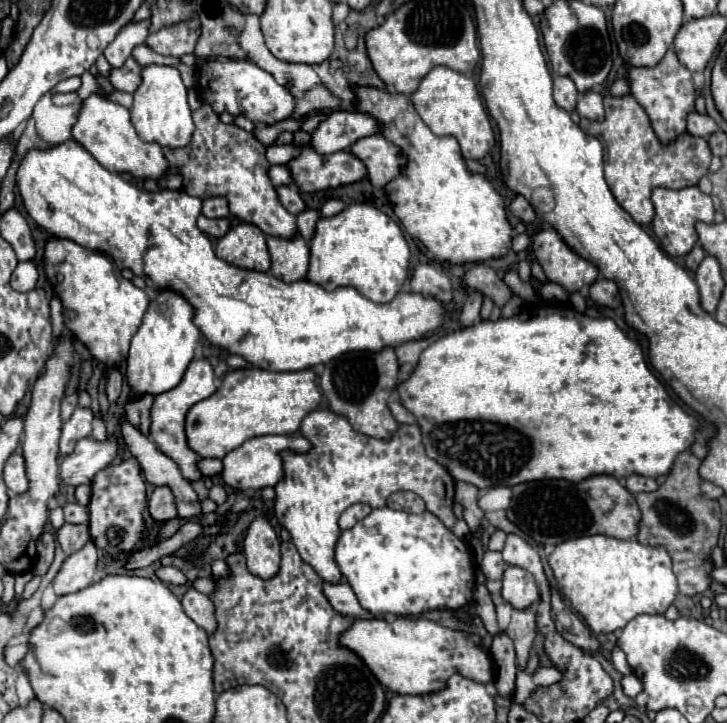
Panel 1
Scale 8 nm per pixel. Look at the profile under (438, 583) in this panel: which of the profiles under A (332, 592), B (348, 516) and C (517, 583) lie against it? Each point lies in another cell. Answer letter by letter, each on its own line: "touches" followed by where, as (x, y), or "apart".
A: touches (357, 597)
B: touches (357, 521)
C: apart

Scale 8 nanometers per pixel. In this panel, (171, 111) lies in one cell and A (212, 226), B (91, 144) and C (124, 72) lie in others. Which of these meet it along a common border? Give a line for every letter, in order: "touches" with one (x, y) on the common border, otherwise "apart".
A: apart
B: touches (137, 132)
C: touches (138, 80)

